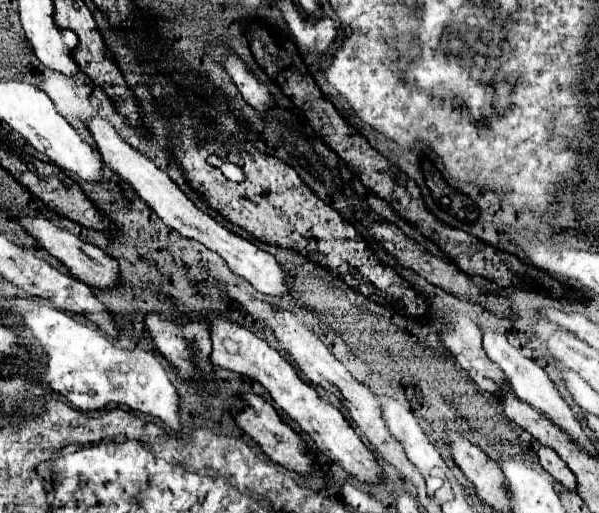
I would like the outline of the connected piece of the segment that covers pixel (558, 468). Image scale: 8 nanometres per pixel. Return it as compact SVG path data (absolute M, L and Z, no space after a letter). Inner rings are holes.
M541 445L539 451L537 451L537 455L539 455L539 461L541 461L543 469L547 473L551 473L565 489L569 489L569 491L575 491L577 489L577 479L575 479L573 471L563 463L561 457L557 457L557 453L553 449Z

